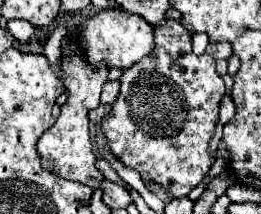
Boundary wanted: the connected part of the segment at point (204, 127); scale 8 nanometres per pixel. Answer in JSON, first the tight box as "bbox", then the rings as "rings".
{"bbox":[101,19,225,197],"rings":[[[167,19],[155,27],[155,49],[151,57],[125,69],[121,75],[121,93],[113,103],[111,113],[101,121],[101,129],[109,139],[111,153],[129,169],[135,169],[141,179],[153,179],[161,183],[175,197],[189,195],[197,187],[203,175],[211,169],[213,157],[209,155],[209,137],[219,121],[219,101],[225,95],[225,83],[215,71],[215,59],[209,55],[195,55],[191,51],[191,37],[187,29]]]}

